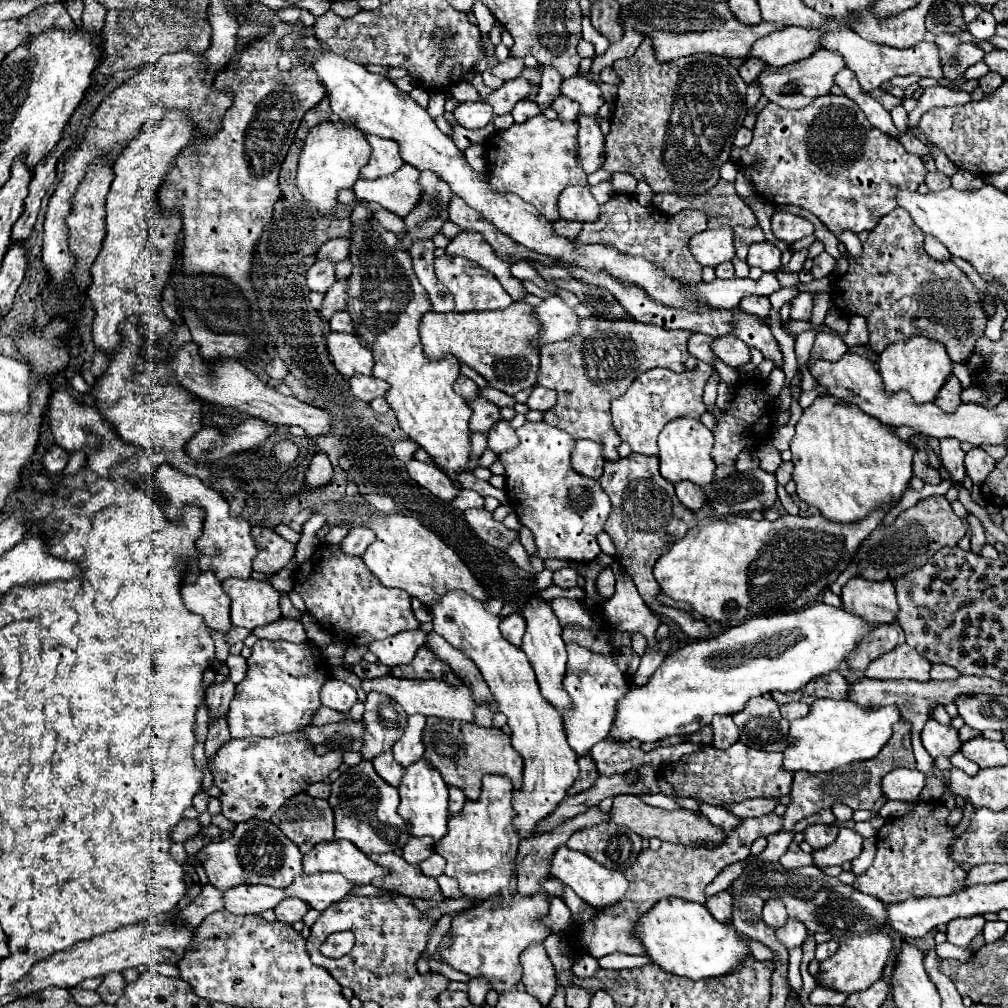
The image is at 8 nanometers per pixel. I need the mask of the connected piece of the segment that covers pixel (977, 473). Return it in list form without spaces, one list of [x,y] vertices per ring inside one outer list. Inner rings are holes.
[[[972,448],[964,458],[966,474],[972,478],[974,484],[982,484],[986,480],[986,476],[992,472],[994,464],[996,464],[996,460],[982,448]]]

